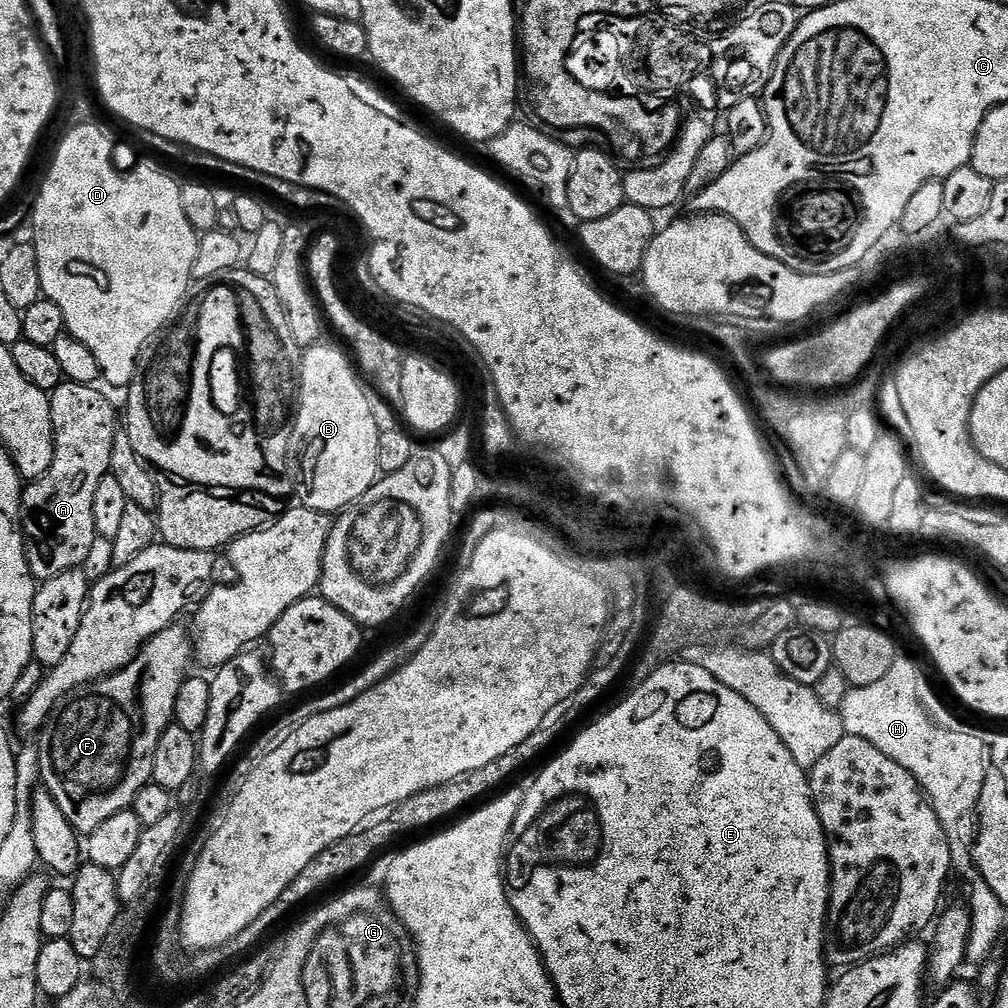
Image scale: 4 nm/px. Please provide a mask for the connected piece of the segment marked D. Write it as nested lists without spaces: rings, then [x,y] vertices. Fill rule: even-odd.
[[[80,128],[80,132],[72,132],[68,135],[68,140],[64,140],[64,148],[60,148],[60,156],[56,156],[52,176],[48,176],[44,196],[40,196],[40,204],[36,208],[36,241],[40,252],[38,278],[42,280],[42,293],[47,300],[54,302],[54,306],[58,306],[58,310],[62,310],[66,331],[78,338],[78,342],[82,342],[94,354],[94,358],[98,358],[103,383],[113,384],[120,390],[127,389],[132,383],[132,376],[136,373],[136,361],[141,359],[142,353],[149,347],[148,339],[181,311],[189,295],[188,284],[193,283],[192,267],[198,254],[200,236],[194,226],[190,226],[186,213],[182,210],[180,189],[181,185],[176,184],[174,177],[167,176],[162,169],[151,168],[148,164],[140,164],[137,168],[129,167],[122,173],[112,171],[112,168],[108,168],[108,143],[104,136],[100,136],[96,128]]]

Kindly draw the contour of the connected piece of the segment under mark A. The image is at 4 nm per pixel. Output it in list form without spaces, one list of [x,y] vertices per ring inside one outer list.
[[[65,382],[50,394],[50,418],[54,438],[54,462],[42,478],[31,481],[20,493],[18,523],[27,537],[24,553],[32,575],[43,582],[63,572],[79,569],[88,560],[92,547],[98,544],[94,526],[94,490],[98,482],[112,470],[110,454],[114,450],[114,438],[118,431],[116,408],[99,392],[99,387],[90,384]]]

